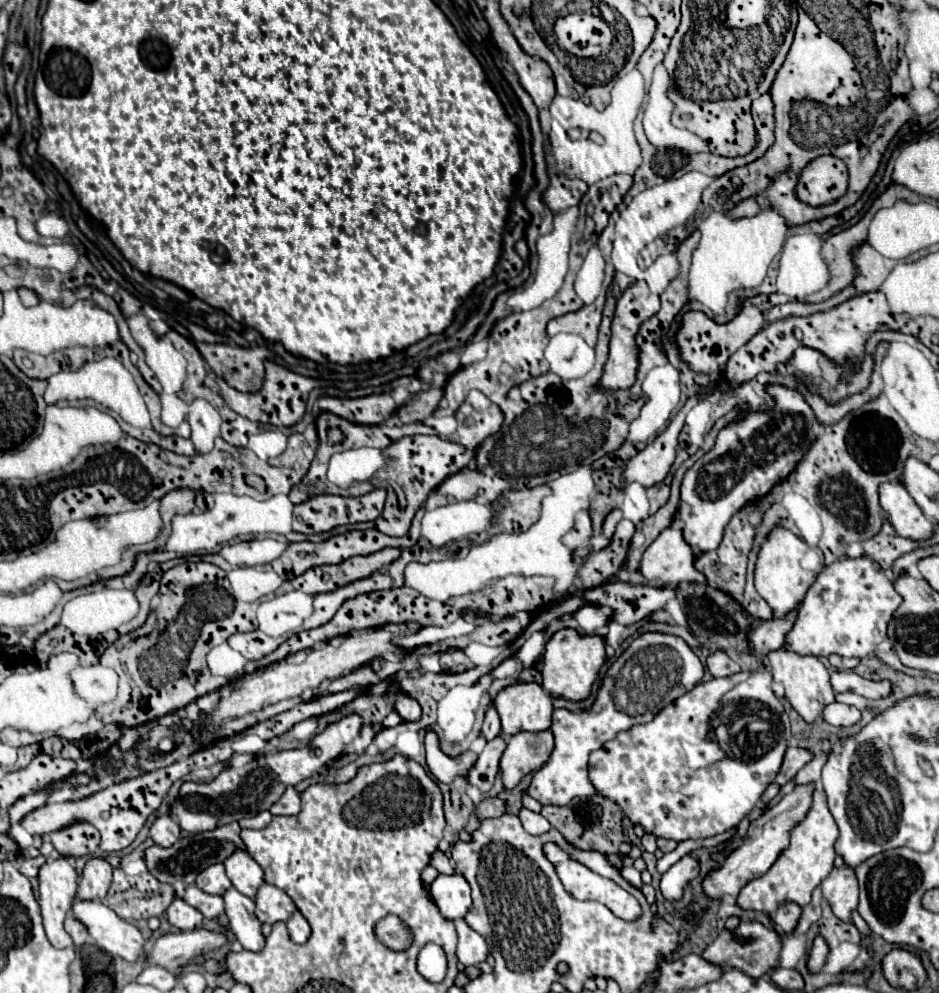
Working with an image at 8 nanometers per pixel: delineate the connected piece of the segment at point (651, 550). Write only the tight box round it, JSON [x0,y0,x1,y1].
[640,527,698,587]

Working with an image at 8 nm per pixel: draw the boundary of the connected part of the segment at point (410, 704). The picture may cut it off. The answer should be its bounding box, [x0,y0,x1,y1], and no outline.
[396,695,422,721]

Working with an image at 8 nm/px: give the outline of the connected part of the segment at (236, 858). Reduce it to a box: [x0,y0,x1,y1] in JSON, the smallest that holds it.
[224,849,264,897]

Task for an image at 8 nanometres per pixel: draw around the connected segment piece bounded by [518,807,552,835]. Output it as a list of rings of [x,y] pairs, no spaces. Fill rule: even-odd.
[[[520,809],[520,813],[518,813],[518,817],[520,817],[520,821],[522,821],[522,825],[524,825],[524,829],[528,831],[528,833],[532,833],[532,835],[540,835],[540,833],[546,833],[546,831],[550,831],[550,823],[542,817],[542,815],[538,815],[538,813],[532,813],[530,809]]]

